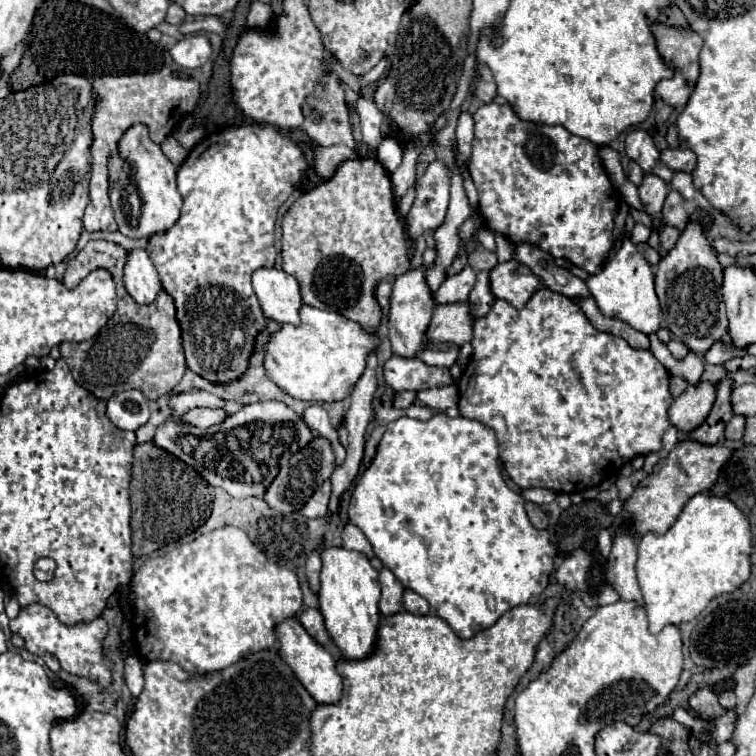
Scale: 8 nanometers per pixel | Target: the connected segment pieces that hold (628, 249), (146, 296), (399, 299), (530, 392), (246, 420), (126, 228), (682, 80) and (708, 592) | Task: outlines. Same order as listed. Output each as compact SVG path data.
M629 237L623 239L623 245L615 255L609 259L609 263L603 267L601 273L587 277L587 289L595 297L599 311L605 317L615 317L619 321L629 323L633 329L649 335L659 329L659 301L655 295L653 285L653 271L651 265L645 261L645 257L637 251L633 241Z
M133 249L125 261L125 289L137 303L153 303L161 291L161 281L155 265L147 257L145 249Z
M423 265L405 271L393 281L391 311L389 311L389 339L393 345L393 353L397 353L399 357L415 357L421 349L425 349L425 331L431 321L433 309L435 309L435 301L427 285Z
M545 287L537 289L523 309L515 309L507 301L495 299L491 311L483 319L477 319L473 323L471 345L473 345L473 357L469 359L467 367L463 369L463 373L457 381L459 395L461 395L459 411L463 417L475 419L495 431L497 443L499 443L499 455L501 455L505 469L515 485L545 487L555 493L585 491L589 487L599 485L603 479L611 477L615 471L619 471L625 463L629 463L637 455L647 455L647 453L655 453L661 449L661 437L671 427L671 423L667 419L667 409L673 403L673 397L669 393L669 371L653 357L653 353L649 349L635 349L625 339L621 339L617 335L593 329L593 325L589 325L587 317L581 313L581 309L577 309L577 303L573 299L561 297L561 293L553 293L551 289L545 289Z
M257 401L245 405L239 413L225 419L221 425L207 429L189 425L177 417L167 417L155 427L153 443L165 449L179 461L193 467L209 485L223 487L235 499L261 497L269 483L279 473L279 457L293 455L313 441L313 431L301 415L279 401Z
M135 123L121 135L117 149L109 155L109 165L107 167L109 167L109 199L111 199L115 221L117 221L119 231L123 235L145 237L147 239L157 231L169 229L177 221L179 211L181 211L181 195L179 195L177 185L175 185L177 169L167 159L167 155L161 151L161 147L151 141L149 129L147 129L145 123Z
M649 21L651 25L651 31L653 31L653 37L657 41L657 49L659 49L659 55L663 57L665 65L669 65L675 75L671 79L663 79L657 83L655 87L655 93L667 103L667 105L673 105L673 107L679 107L679 105L685 105L689 101L689 95L697 83L697 77L699 77L699 51L703 47L703 39L691 31L691 29L681 29L681 27L671 27L671 25L665 25L665 23L659 23L659 21Z
M699 493L689 499L683 507L679 519L665 535L647 533L637 545L637 581L641 595L645 599L645 611L649 617L649 631L659 633L665 625L681 625L695 619L713 597L721 593L731 593L739 589L749 573L749 555L751 555L751 529L745 515L725 497L711 497Z

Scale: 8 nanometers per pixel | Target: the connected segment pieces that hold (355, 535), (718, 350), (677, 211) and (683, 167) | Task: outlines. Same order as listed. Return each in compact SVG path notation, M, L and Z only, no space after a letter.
M351 521L343 527L343 531L341 531L341 539L343 539L343 547L345 547L345 549L357 549L357 551L365 553L369 559L373 557L371 543L369 543L367 537L361 533L361 529L355 527Z
M717 341L707 353L705 353L705 361L711 363L711 365L721 365L725 363L727 359L733 359L733 357L745 357L747 353L741 351L741 349L731 349L727 345L723 345L721 341Z
M669 191L665 205L663 205L663 211L661 211L661 219L663 219L665 225L677 227L677 229L687 227L689 217L687 217L685 207L683 207L683 197L677 191Z
M665 149L661 151L661 159L671 171L685 171L685 173L691 173L697 163L695 153L683 149Z

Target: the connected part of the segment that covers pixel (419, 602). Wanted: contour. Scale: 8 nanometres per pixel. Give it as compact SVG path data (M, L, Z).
M407 589L403 593L403 607L405 607L405 611L417 613L417 615L427 615L429 613L429 603L411 589Z

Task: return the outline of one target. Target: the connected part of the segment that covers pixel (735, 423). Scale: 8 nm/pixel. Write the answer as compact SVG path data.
M733 415L733 419L725 427L725 437L731 441L741 441L745 431L745 417L743 415Z

